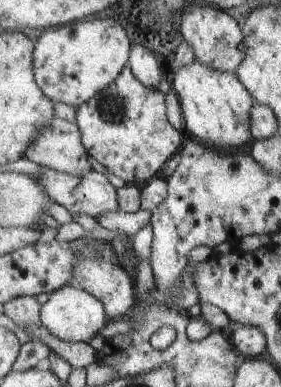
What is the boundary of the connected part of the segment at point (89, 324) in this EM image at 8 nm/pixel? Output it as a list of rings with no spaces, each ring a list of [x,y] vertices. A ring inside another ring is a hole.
[[[65,285],[52,293],[43,304],[41,318],[44,328],[48,328],[54,337],[64,341],[83,341],[90,343],[92,338],[100,334],[100,330],[110,322],[102,300],[80,287]]]

